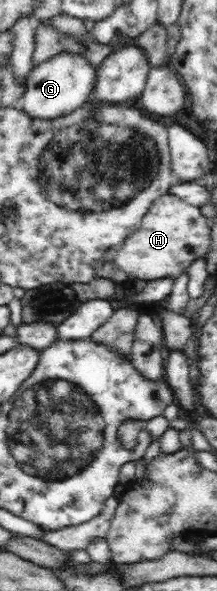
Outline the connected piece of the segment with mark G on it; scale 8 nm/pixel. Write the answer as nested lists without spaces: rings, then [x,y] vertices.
[[[69,52],[57,54],[48,61],[39,62],[31,70],[19,106],[31,118],[49,119],[71,114],[88,101],[92,101],[96,72],[97,67],[89,63],[85,54]]]

